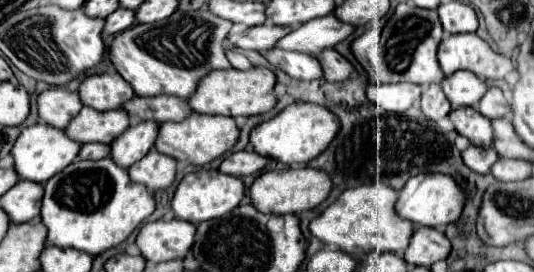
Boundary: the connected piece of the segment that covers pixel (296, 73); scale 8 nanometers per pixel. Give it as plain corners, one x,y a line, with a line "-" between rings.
278,44
274,46
272,52
264,54
276,68
284,70
288,76
296,78
296,80
318,80
322,78
322,66
320,62
310,56
310,54
302,54
302,52
288,52
288,50
280,50

